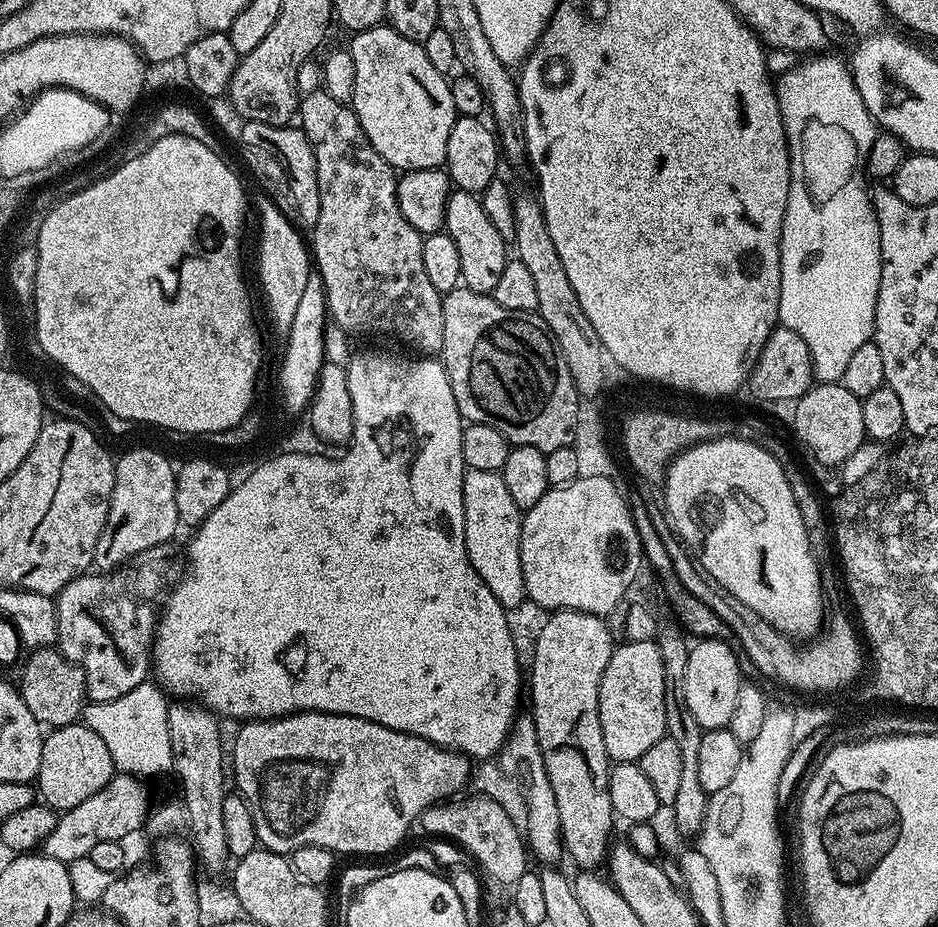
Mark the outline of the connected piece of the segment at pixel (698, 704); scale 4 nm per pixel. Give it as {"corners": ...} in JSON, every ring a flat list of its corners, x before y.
{"corners":[[696,640,689,647,684,675,684,693,686,706,690,706,690,714,694,714,694,719,698,721,700,728,707,730,728,727,742,683,737,657,738,653,730,650,727,640]]}

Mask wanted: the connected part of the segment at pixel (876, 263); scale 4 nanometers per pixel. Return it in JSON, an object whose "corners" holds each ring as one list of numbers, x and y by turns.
{"corners":[[820,54,815,58,808,58,805,64,800,64,797,68,792,68,784,77,775,81,776,97,778,98,778,106,782,114,782,126,786,130,786,142,788,143,788,157,790,158,790,194,786,202,786,214,782,222,782,234,780,235,780,319,779,323,785,328,794,330,794,334,798,334,802,338,802,342,806,342,806,346,810,350,810,358,812,359,812,374,819,383,834,384,840,381,842,374,846,374,846,365,851,355,858,350,858,346,869,343,873,339,874,329,876,326,876,303,878,302,878,290,880,289,880,275,882,274,882,266,880,265,880,227,878,226,878,218,876,212,872,209,872,198,870,195,870,180,866,175,868,167,868,155,870,154,870,146,874,146,874,138,878,131,878,125,872,119,870,110,866,110,866,102,862,102,862,94,858,94,858,86,854,86,854,78,852,77,851,67,847,63,844,64,836,56,824,56,828,54]]}

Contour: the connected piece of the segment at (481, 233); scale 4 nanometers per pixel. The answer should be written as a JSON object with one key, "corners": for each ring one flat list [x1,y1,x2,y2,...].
{"corners":[[453,191,446,202,446,218,444,228,458,248,459,265,461,266,460,279,463,287,490,294,494,286,498,286,502,279,502,270,508,265,510,252,506,249,506,242,502,234,490,222,486,210,482,210,479,195,474,192]]}

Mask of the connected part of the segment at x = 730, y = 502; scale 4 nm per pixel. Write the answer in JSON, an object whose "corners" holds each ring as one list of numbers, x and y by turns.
{"corners":[[735,434,701,440,672,459,662,481,662,497,672,531,686,549,696,548,696,552,700,552,697,563,734,599,793,638,812,638,821,631,826,620,822,571,816,566,818,560,812,554,794,490,790,490,784,467,774,454]]}

